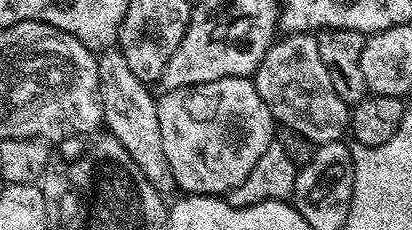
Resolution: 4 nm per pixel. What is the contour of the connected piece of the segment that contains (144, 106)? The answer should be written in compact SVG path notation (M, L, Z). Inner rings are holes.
M119 49L100 52L97 68L101 78L101 104L105 113L104 126L108 134L117 139L131 153L131 161L143 169L147 181L155 185L162 196L169 197L175 191L173 174L163 153L163 133L159 133L157 99L152 95L150 84L139 81L127 66L127 57Z

